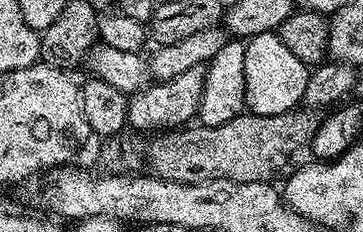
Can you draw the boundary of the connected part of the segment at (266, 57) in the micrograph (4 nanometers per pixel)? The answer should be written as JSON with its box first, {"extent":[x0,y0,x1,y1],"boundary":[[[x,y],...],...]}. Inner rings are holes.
{"extent":[243,31,310,115],"boundary":[[[272,31],[251,36],[243,53],[245,106],[254,115],[278,115],[294,110],[301,103],[307,87],[310,68],[287,49],[278,34]]]}

